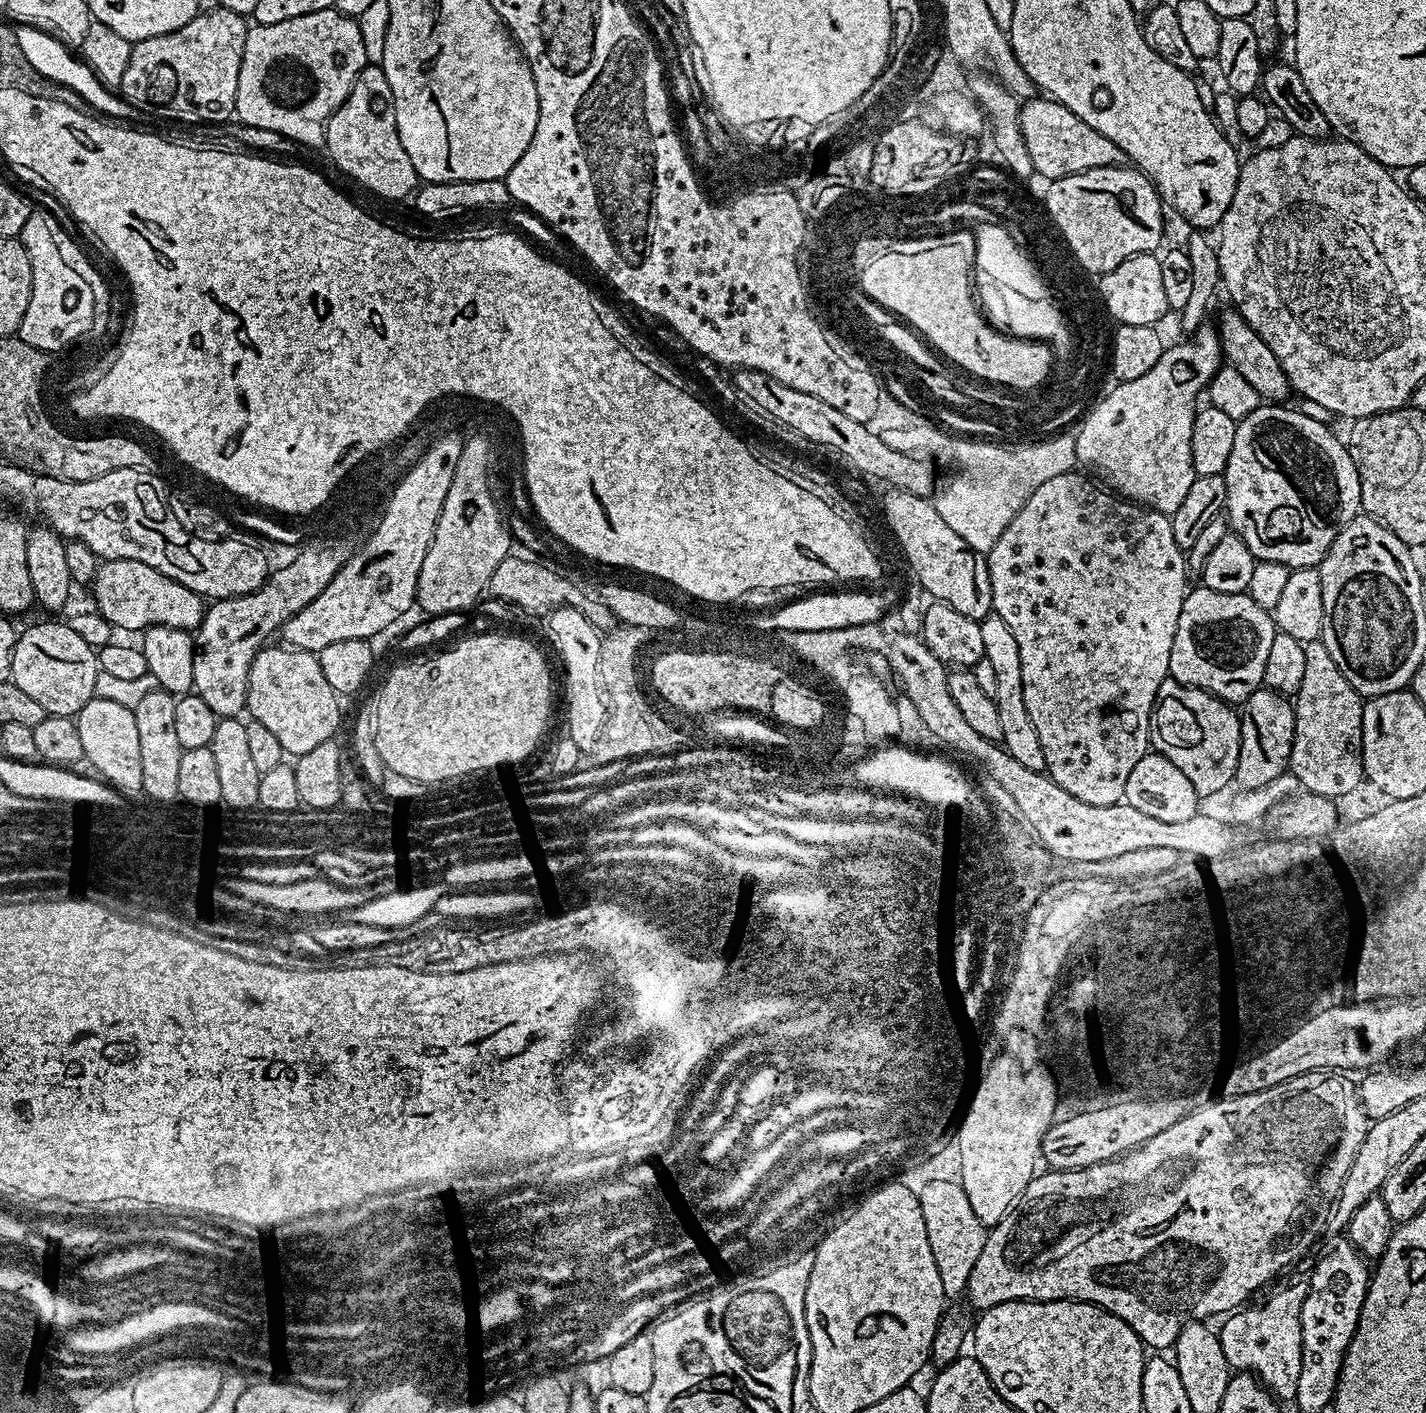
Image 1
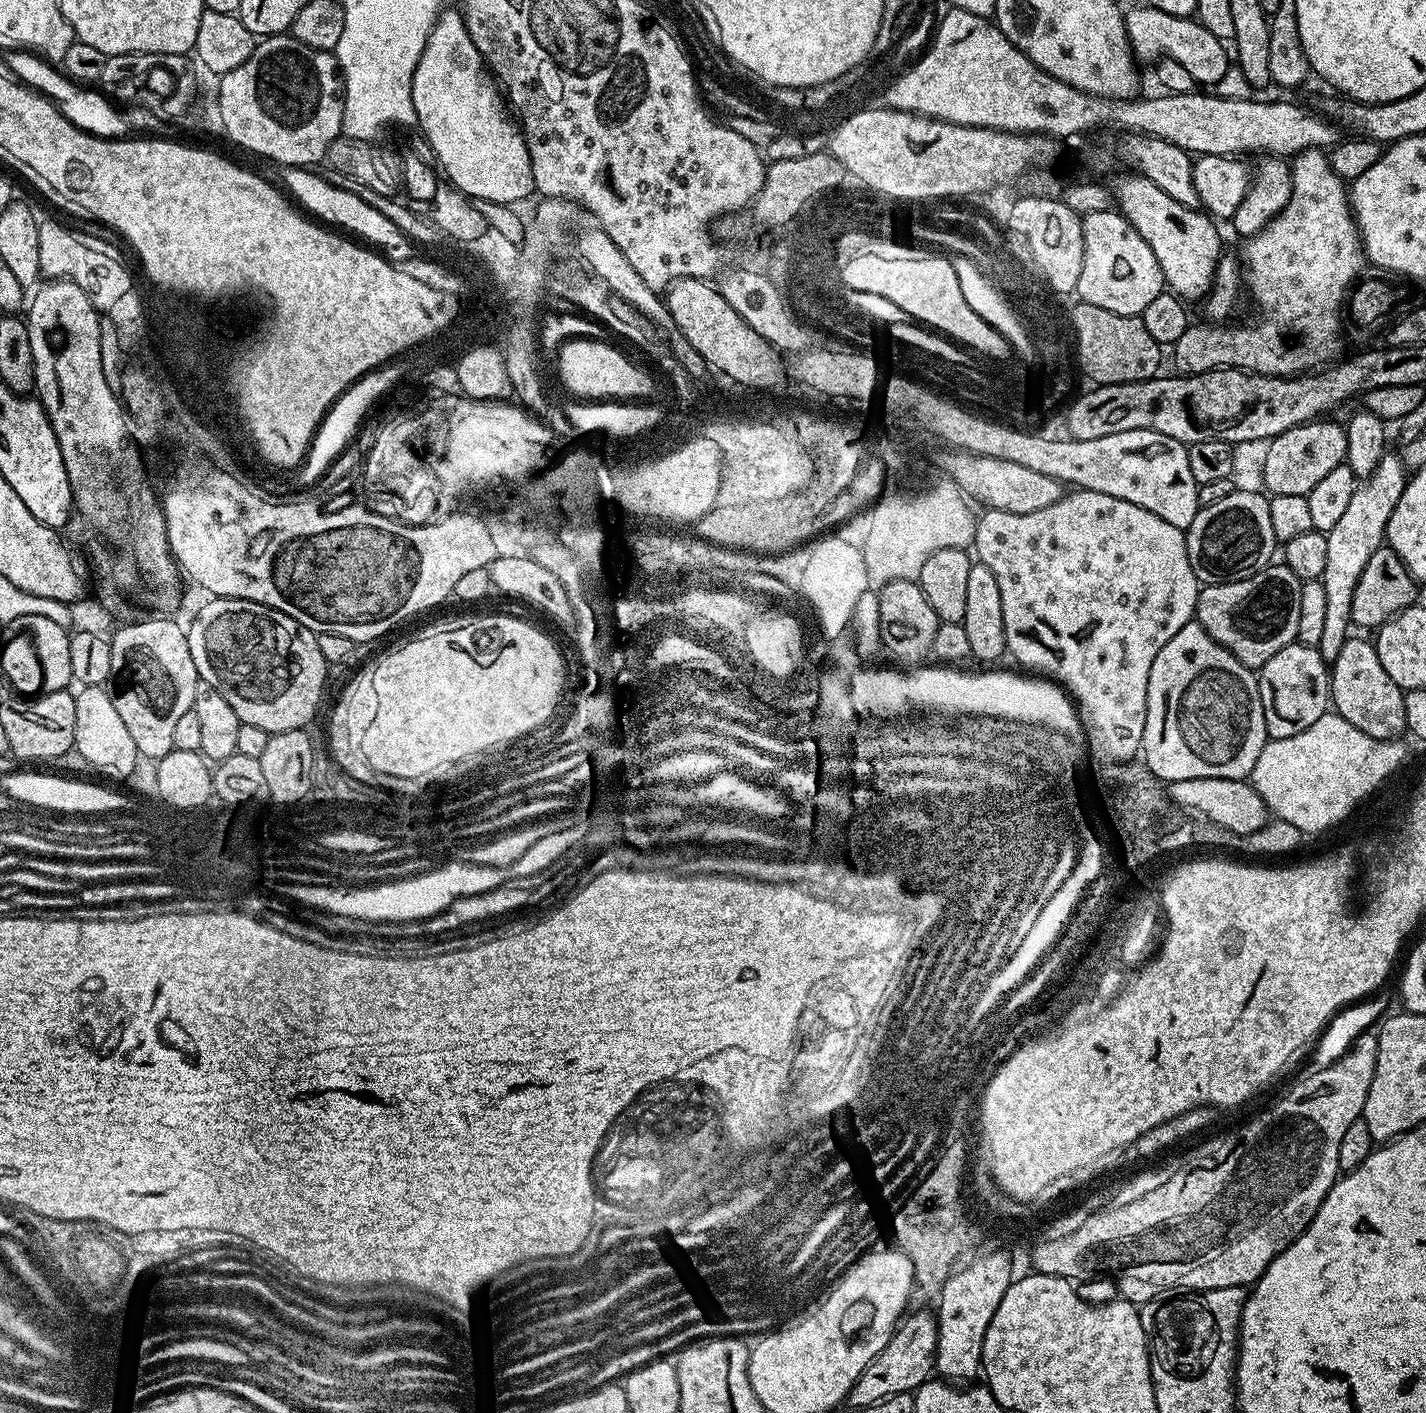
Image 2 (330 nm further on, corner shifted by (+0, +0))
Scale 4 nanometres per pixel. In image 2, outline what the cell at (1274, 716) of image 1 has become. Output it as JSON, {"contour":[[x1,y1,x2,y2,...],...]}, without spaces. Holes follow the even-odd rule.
{"contour":[[1293,642,1258,670,1262,710,1266,714,1266,730,1273,740,1294,738,1306,726,1314,726,1330,708,1330,664,1322,658,1319,647]]}

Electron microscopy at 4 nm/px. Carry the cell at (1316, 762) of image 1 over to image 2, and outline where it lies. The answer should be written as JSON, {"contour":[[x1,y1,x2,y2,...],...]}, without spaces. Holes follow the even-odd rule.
{"contour":[[1392,450,1385,452,1376,469,1357,483,1354,498,1350,498,1346,510,1342,513,1342,519,1336,523,1334,530,1326,534,1326,570,1322,577,1326,590,1326,627,1322,629,1322,638,1318,645,1324,660,1335,662,1340,657,1344,643,1350,638,1348,628,1353,627,1350,602,1354,602,1354,586,1358,586,1358,578,1362,578,1362,566,1370,562,1370,554,1374,554,1374,550,1378,550,1385,543,1390,514,1394,514,1394,506,1398,498,1402,498,1402,490,1409,479,1409,473,1404,463,1400,461,1399,455]]}

